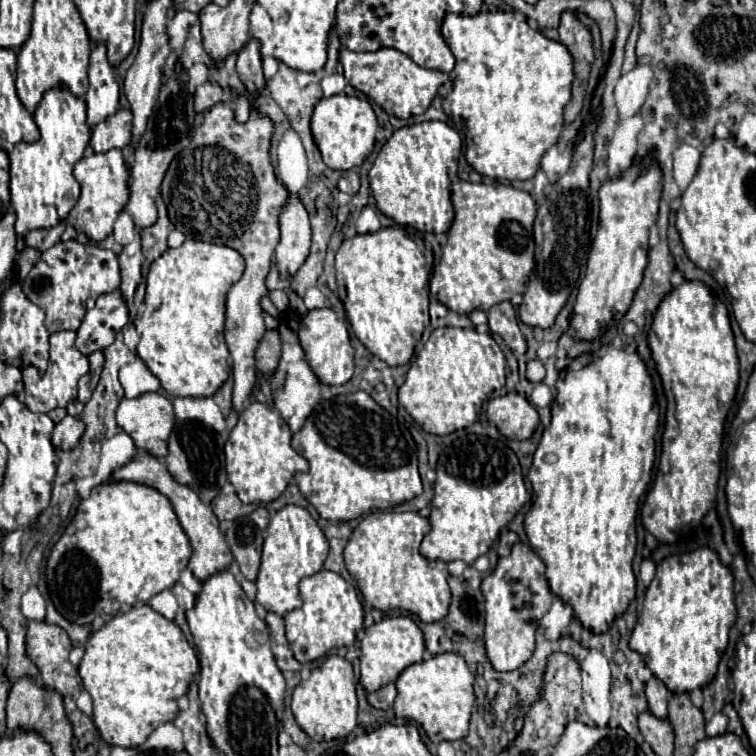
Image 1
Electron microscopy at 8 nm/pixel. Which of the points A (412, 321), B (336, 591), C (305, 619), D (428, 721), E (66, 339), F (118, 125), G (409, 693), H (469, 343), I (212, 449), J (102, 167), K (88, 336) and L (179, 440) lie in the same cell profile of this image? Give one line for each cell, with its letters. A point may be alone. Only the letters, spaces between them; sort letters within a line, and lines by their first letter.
A
B C
D G
E
F
H
I L
J
K

